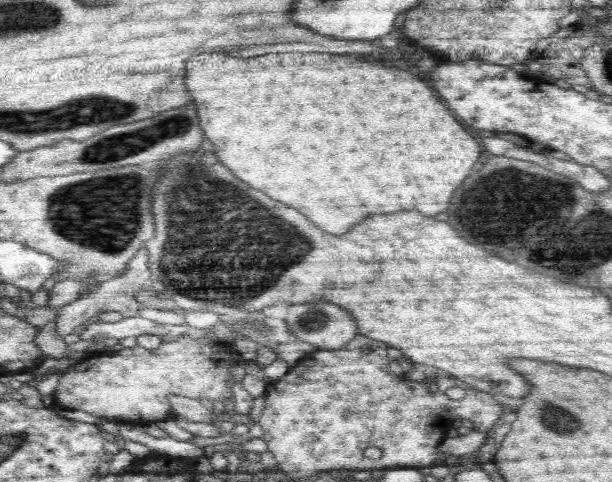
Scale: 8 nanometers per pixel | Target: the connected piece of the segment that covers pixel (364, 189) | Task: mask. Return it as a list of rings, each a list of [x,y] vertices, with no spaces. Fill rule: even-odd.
[[[205,53],[205,55],[197,55],[197,57],[189,59],[189,63],[187,63],[187,77],[185,77],[184,83],[187,84],[187,93],[198,112],[201,129],[205,131],[205,137],[207,137],[207,139],[213,143],[213,147],[215,147],[217,159],[219,159],[237,179],[245,181],[247,185],[251,185],[251,187],[257,189],[257,191],[263,191],[265,195],[269,195],[271,199],[275,199],[275,201],[279,201],[279,203],[285,203],[285,205],[289,205],[289,207],[295,207],[295,209],[297,209],[299,213],[303,213],[309,221],[313,221],[319,229],[323,229],[323,231],[327,231],[327,233],[331,233],[331,235],[345,235],[345,231],[349,231],[355,223],[361,223],[363,219],[367,219],[365,215],[375,215],[375,213],[399,213],[399,211],[417,209],[417,211],[421,211],[421,213],[427,215],[427,217],[435,217],[437,213],[447,211],[447,209],[451,207],[451,197],[453,197],[455,189],[471,175],[473,165],[475,165],[477,159],[481,157],[481,151],[484,151],[482,147],[479,147],[481,143],[474,132],[467,128],[463,129],[463,127],[466,126],[462,123],[461,125],[457,123],[457,119],[455,119],[451,110],[443,107],[443,103],[435,97],[435,93],[433,93],[423,81],[415,79],[411,73],[395,71],[395,69],[391,69],[391,67],[383,67],[383,65],[377,65],[377,63],[369,63],[369,65],[357,63],[357,61],[353,61],[349,55],[329,55],[329,53],[281,53],[281,55],[263,55],[263,57],[253,57],[253,59],[233,59],[233,57],[225,57],[225,55],[219,55],[219,53]]]

